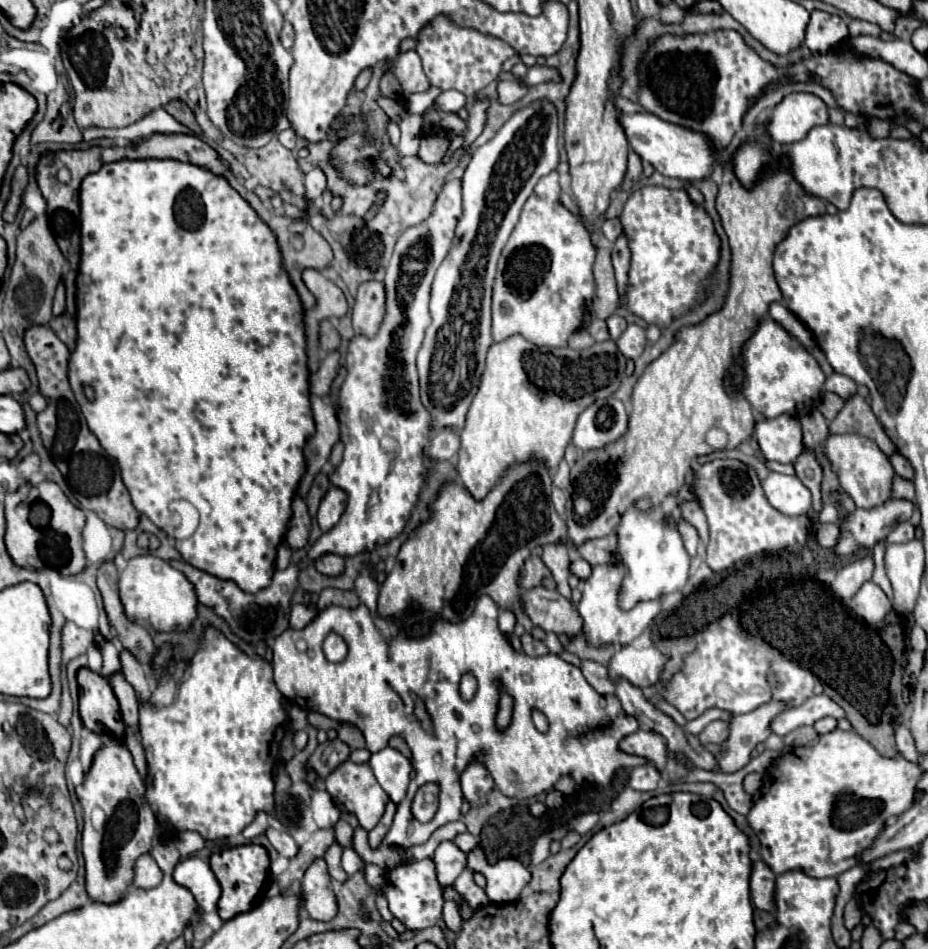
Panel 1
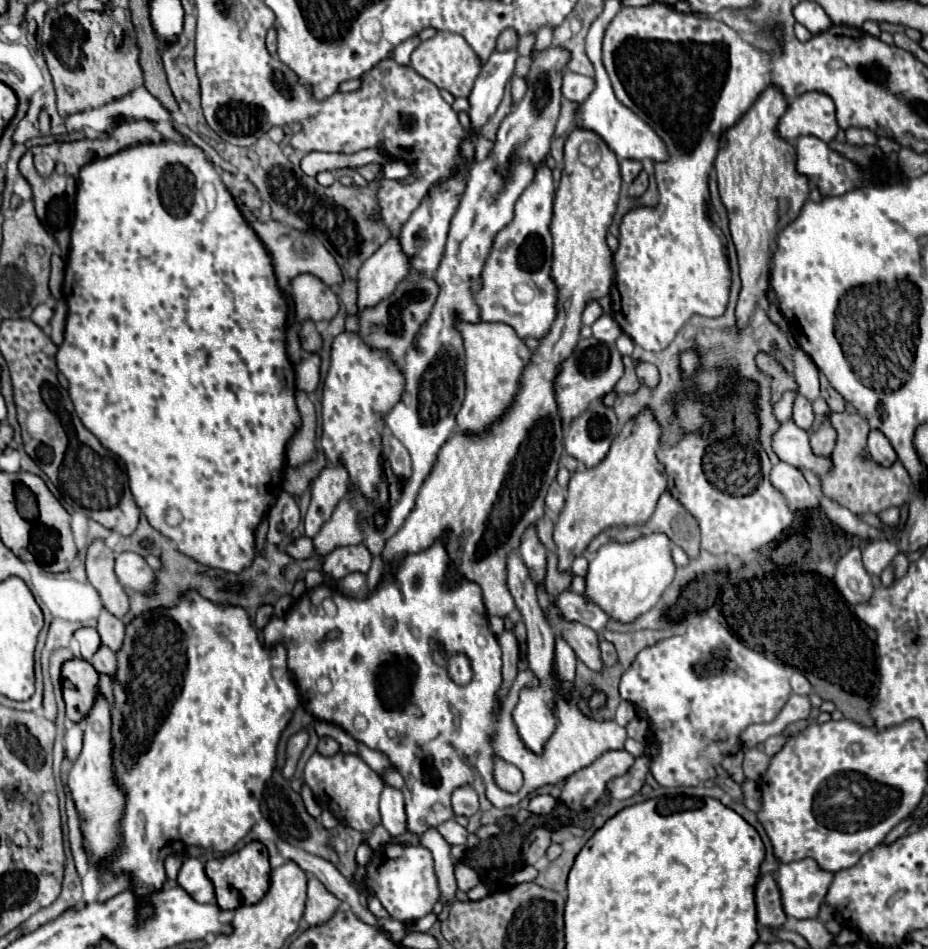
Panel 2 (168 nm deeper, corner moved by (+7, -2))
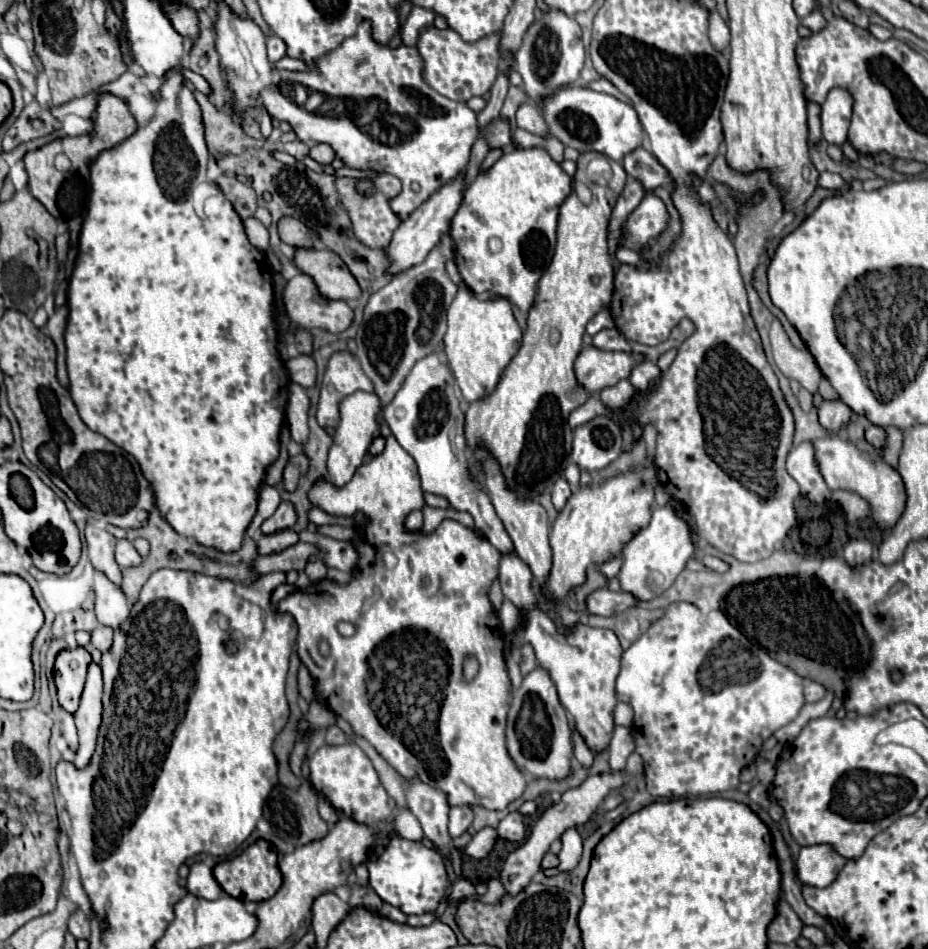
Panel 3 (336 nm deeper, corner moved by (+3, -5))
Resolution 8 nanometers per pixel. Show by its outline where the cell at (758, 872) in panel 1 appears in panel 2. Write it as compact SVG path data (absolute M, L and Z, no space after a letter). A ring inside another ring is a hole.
M770 873L762 875L756 885L756 907L758 907L758 921L764 927L776 929L786 923L786 913L780 901L780 889Z

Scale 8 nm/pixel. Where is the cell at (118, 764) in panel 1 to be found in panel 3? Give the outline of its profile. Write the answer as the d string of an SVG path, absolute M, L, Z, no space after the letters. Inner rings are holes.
M92 662L88 668L88 678L82 692L80 708L74 714L78 736L80 736L80 748L74 760L74 766L78 770L88 766L88 762L92 760L92 750L96 748L96 734L102 722L102 688L104 682L100 674L100 666Z

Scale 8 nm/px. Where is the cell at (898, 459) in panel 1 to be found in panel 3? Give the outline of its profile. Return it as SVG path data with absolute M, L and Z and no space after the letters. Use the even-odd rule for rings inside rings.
M868 426L866 428L866 442L872 444L876 450L886 446L886 430L880 426Z

